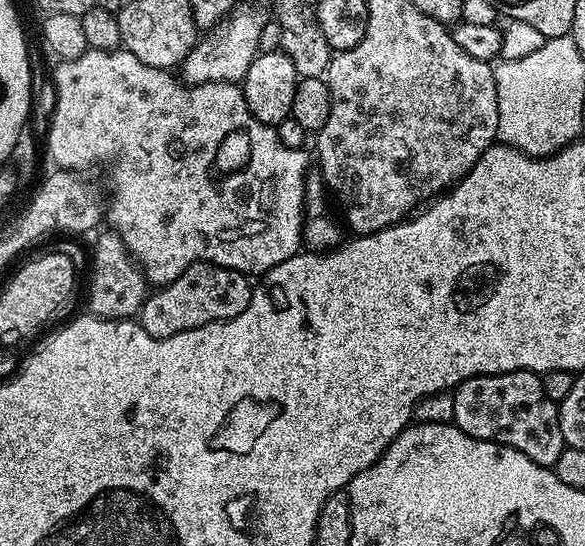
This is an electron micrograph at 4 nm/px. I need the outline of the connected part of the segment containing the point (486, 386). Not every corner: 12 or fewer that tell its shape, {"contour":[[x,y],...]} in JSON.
{"contour":[[537,373],[453,390],[453,424],[553,467],[566,445]]}

